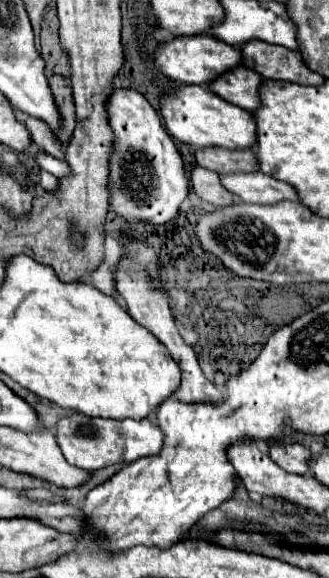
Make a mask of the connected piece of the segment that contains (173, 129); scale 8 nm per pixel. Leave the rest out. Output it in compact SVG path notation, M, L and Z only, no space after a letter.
M180 86L174 92L160 94L160 114L164 118L164 126L168 128L170 136L192 146L192 148L208 148L208 146L222 146L222 148L250 148L256 140L256 126L252 122L252 114L232 106L230 102L222 100L220 96L212 94L202 86Z

